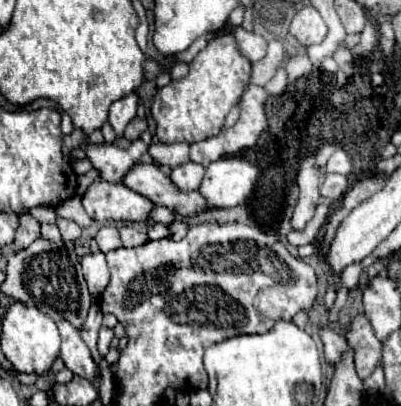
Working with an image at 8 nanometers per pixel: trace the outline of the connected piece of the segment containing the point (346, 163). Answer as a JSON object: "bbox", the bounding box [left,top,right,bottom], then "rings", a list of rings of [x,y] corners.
{"bbox":[326,149,352,175],"rings":[[[338,149],[330,159],[328,159],[328,165],[326,165],[326,171],[328,173],[340,173],[340,175],[350,175],[352,171],[352,163],[350,163],[350,157],[344,149]]]}

